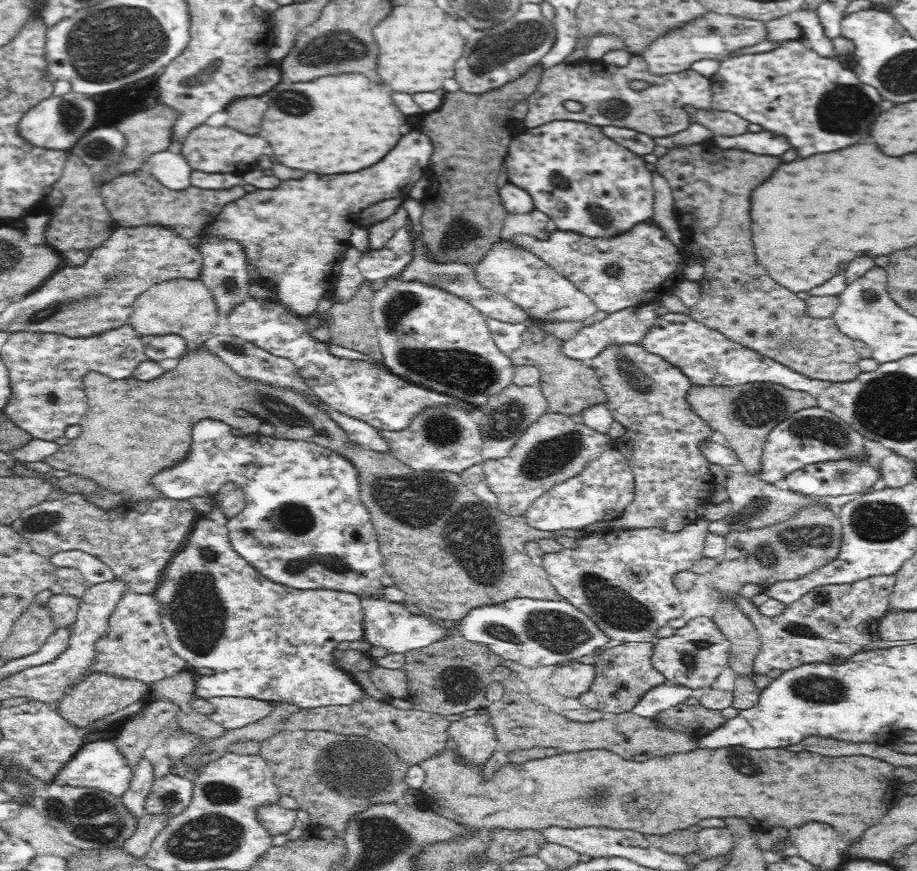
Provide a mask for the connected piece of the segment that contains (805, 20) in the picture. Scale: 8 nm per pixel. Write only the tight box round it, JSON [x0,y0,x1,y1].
[797,9,843,60]

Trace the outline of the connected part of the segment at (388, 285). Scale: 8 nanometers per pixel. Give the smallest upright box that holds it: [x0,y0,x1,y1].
[371,273,514,407]

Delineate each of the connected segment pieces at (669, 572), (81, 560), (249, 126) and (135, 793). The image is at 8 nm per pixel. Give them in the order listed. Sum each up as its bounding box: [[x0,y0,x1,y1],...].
[[540,519,709,642],[47,549,115,585],[225,96,266,132],[120,755,156,817]]

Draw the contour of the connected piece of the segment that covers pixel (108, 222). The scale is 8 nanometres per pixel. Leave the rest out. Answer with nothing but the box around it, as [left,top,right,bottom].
[46,154,117,252]

